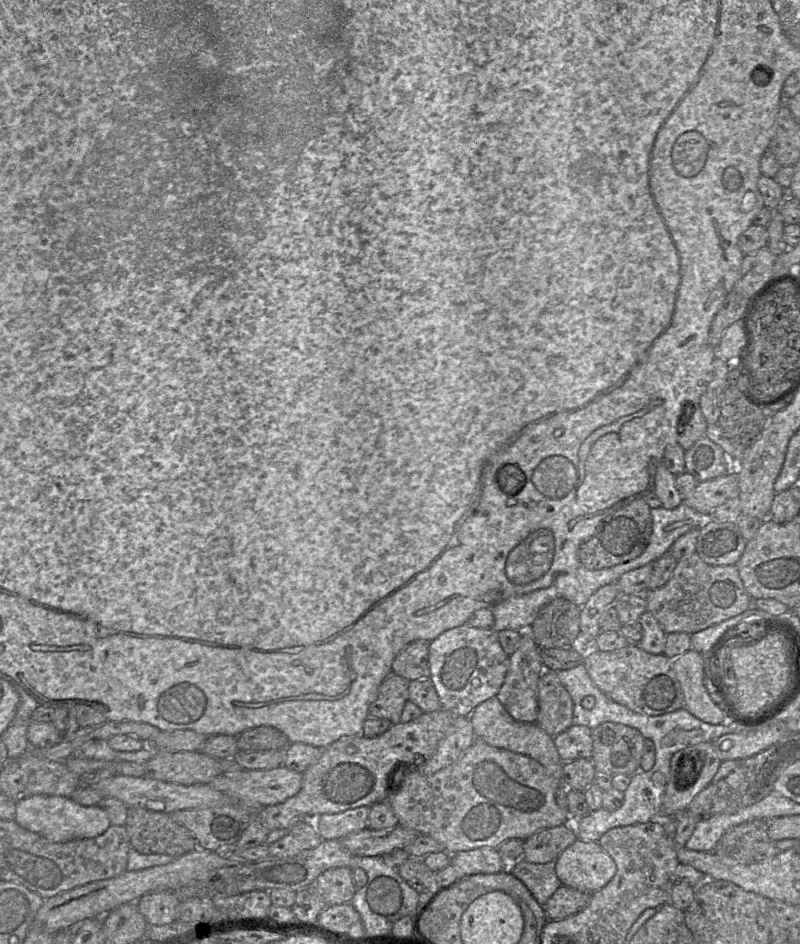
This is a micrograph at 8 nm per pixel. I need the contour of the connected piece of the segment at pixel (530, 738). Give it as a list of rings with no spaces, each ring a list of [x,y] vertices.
[[[496,696],[479,704],[469,716],[469,720],[476,738],[493,747],[523,754],[539,762],[557,780],[557,803],[566,808],[565,792],[568,788],[563,784],[562,779],[562,764],[564,762],[555,747],[553,737],[536,723],[524,723],[513,719]]]

